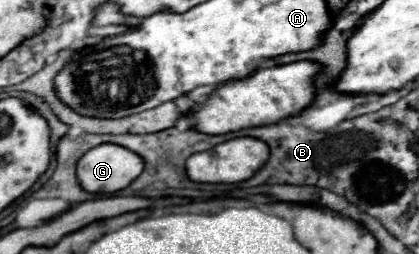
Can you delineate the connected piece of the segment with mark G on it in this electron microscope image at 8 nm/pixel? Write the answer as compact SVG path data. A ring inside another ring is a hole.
M102 143L78 161L78 181L88 193L114 195L120 189L126 189L144 169L144 161L134 151L128 151L122 145Z

